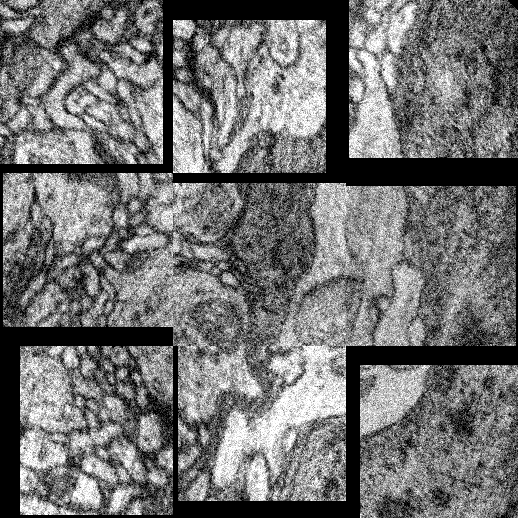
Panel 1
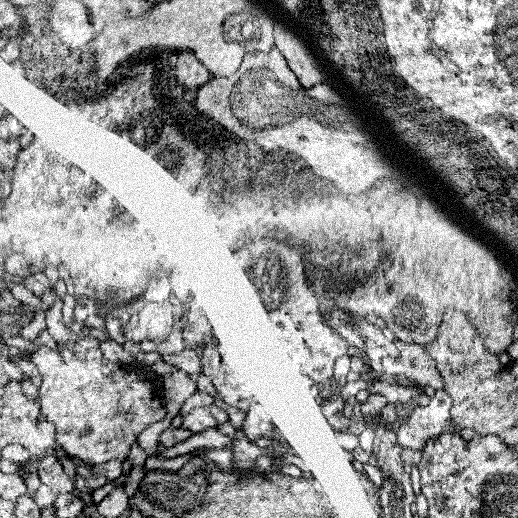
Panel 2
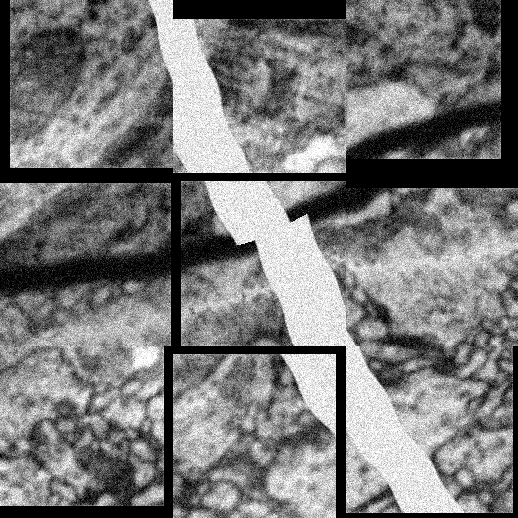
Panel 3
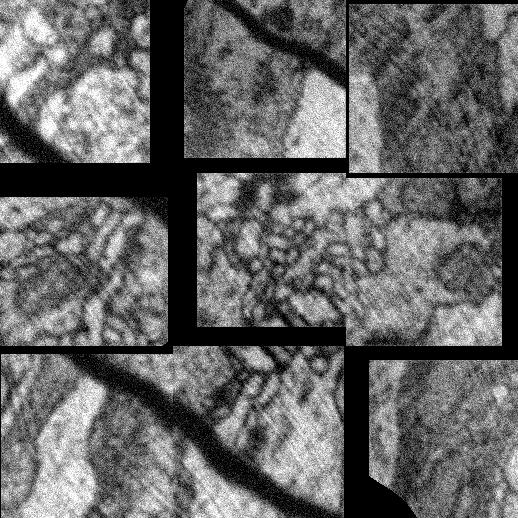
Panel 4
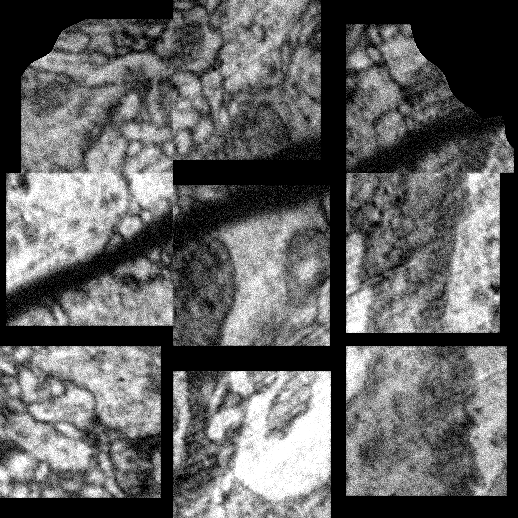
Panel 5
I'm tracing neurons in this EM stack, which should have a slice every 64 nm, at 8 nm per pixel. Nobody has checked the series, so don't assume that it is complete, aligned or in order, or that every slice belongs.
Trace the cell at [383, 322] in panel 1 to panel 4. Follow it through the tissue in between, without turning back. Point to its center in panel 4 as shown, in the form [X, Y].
[516, 49]

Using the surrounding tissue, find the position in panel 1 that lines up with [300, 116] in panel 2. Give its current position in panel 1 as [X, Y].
[344, 275]

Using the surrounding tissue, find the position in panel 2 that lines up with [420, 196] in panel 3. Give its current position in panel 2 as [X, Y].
[171, 88]

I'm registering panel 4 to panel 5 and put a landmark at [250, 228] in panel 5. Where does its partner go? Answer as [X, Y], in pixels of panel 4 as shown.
[67, 488]

